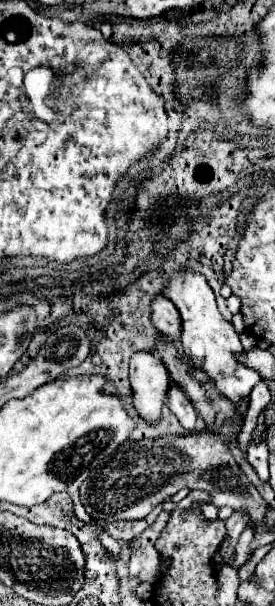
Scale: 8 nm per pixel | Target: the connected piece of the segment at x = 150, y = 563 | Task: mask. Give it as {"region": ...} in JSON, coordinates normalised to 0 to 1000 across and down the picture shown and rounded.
{"region":[[[589,843],[575,850],[575,856],[560,860],[560,866],[545,866],[531,876],[465,898],[476,908],[476,922],[469,927],[469,947],[502,952],[531,962],[567,962],[575,955],[575,909],[560,906],[560,893],[575,889],[582,876],[596,873],[596,866],[611,863],[618,847]]]}

